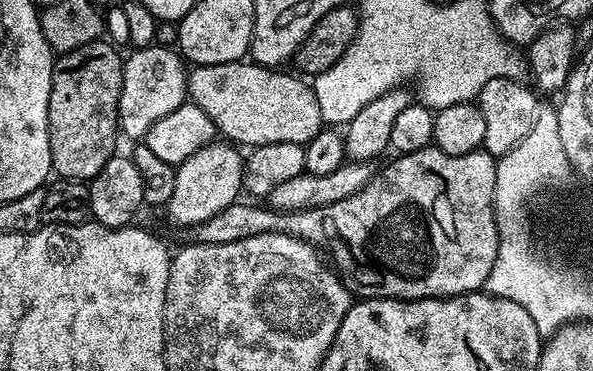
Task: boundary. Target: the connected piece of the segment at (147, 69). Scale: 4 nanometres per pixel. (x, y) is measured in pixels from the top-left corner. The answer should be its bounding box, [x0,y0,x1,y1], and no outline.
[118,46,188,139]

